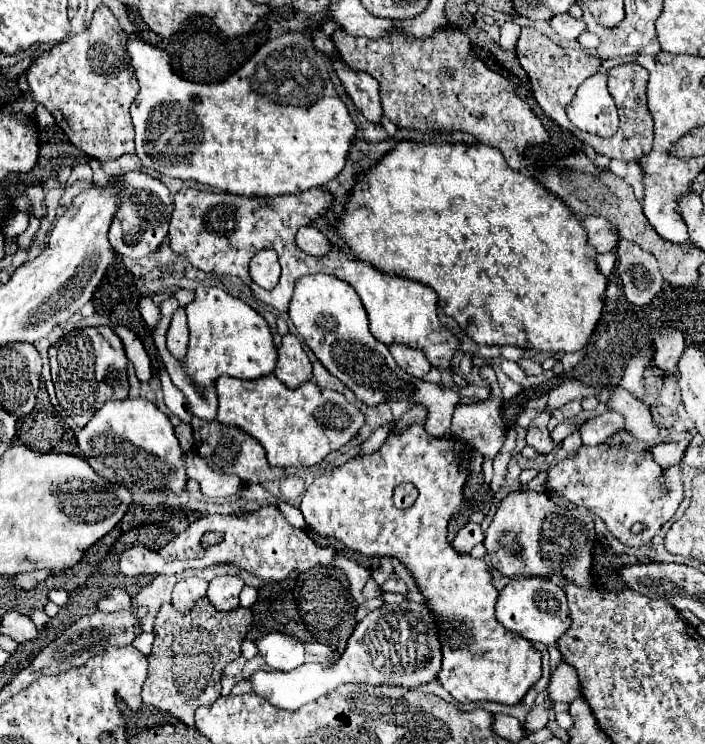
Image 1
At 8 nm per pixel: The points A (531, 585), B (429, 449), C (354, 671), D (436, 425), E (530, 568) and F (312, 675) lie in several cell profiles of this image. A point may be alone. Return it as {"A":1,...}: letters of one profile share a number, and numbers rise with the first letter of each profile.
{"A":1,"B":2,"C":3,"D":4,"E":5,"F":3}

